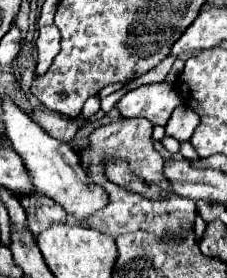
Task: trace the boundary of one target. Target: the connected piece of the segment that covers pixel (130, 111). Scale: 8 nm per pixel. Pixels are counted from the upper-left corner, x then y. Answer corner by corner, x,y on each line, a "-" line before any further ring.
159,82
159,84
145,84
135,90
129,90
119,100
119,112
125,118
143,116
153,124
165,126
173,108
181,104
181,92
177,86

